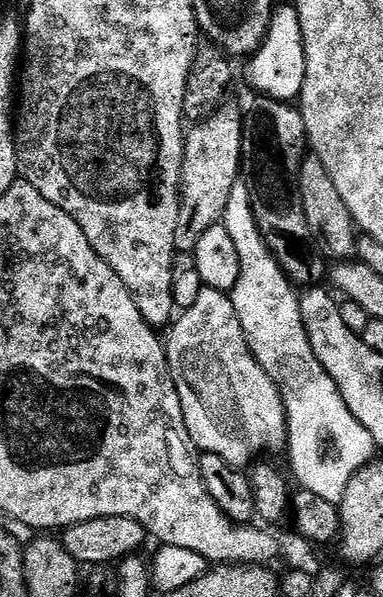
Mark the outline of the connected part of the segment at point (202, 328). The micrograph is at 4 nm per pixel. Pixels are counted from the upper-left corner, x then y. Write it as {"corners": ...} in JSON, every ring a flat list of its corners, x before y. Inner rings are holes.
{"corners":[[203,286,200,298,196,298,196,303,173,321,169,332,170,337,165,337,164,340,168,366,172,382,176,386,176,394,180,394,180,406,184,410,188,434,199,453,216,454,232,467,245,469,261,457,258,456,261,452,278,452,281,448,283,451,287,442,282,392,276,382,268,378,264,366,256,362,231,297,215,288]]}

